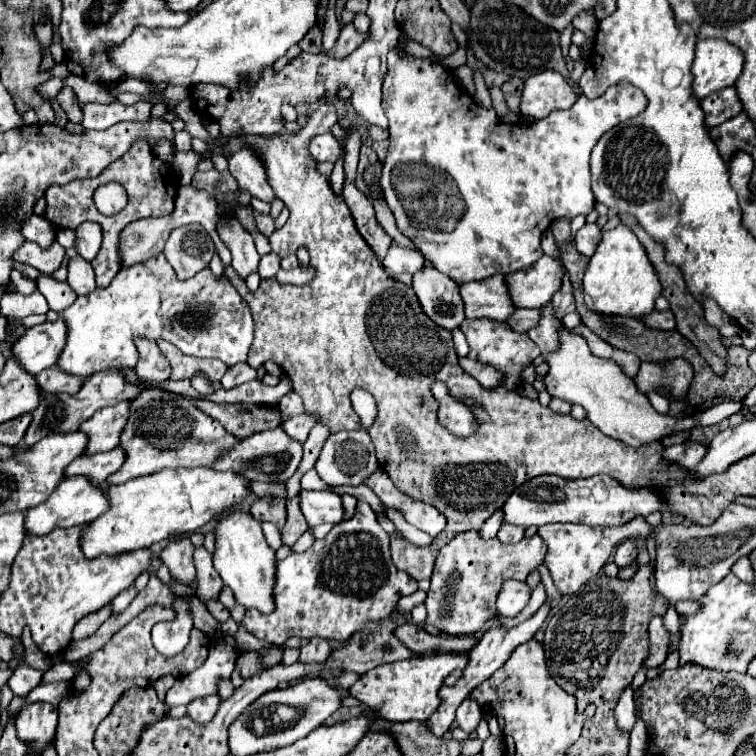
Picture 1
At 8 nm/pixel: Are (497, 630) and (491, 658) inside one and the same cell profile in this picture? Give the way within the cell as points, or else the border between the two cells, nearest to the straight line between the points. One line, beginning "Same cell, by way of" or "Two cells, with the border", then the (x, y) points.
Same cell, by way of (495, 644)

